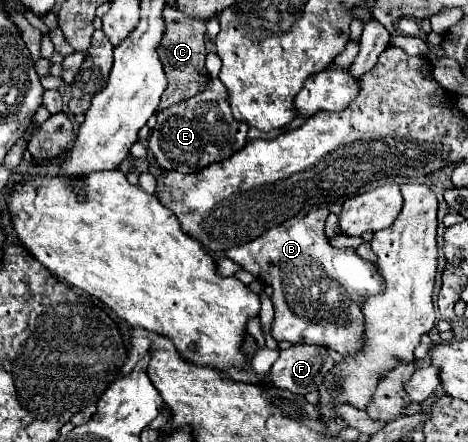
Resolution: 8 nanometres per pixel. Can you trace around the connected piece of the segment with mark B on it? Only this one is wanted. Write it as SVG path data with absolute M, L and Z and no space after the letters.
M317 208L308 212L301 212L293 219L265 231L261 237L241 245L231 247L225 251L225 255L243 265L245 271L253 273L257 279L269 283L273 287L273 307L275 307L275 319L271 335L277 341L289 341L289 343L307 343L307 345L321 345L335 349L337 353L349 353L349 345L353 341L361 341L361 301L367 295L381 293L381 279L373 273L373 263L357 257L355 249L335 249L329 245L325 235L325 219L330 212L327 208Z

